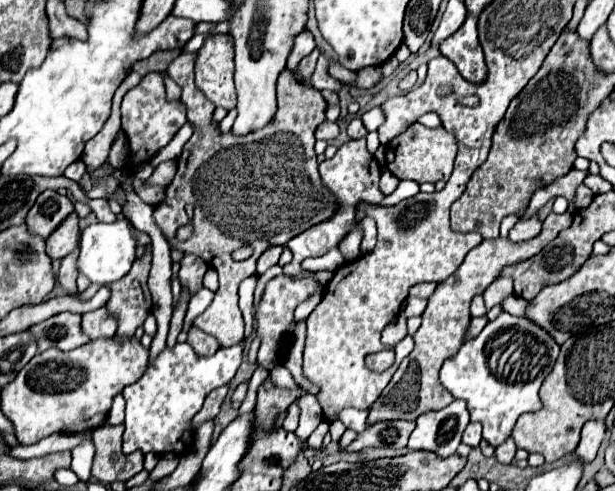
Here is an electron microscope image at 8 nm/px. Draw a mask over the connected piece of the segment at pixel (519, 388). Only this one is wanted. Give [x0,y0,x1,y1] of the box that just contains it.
[441,313,559,447]

